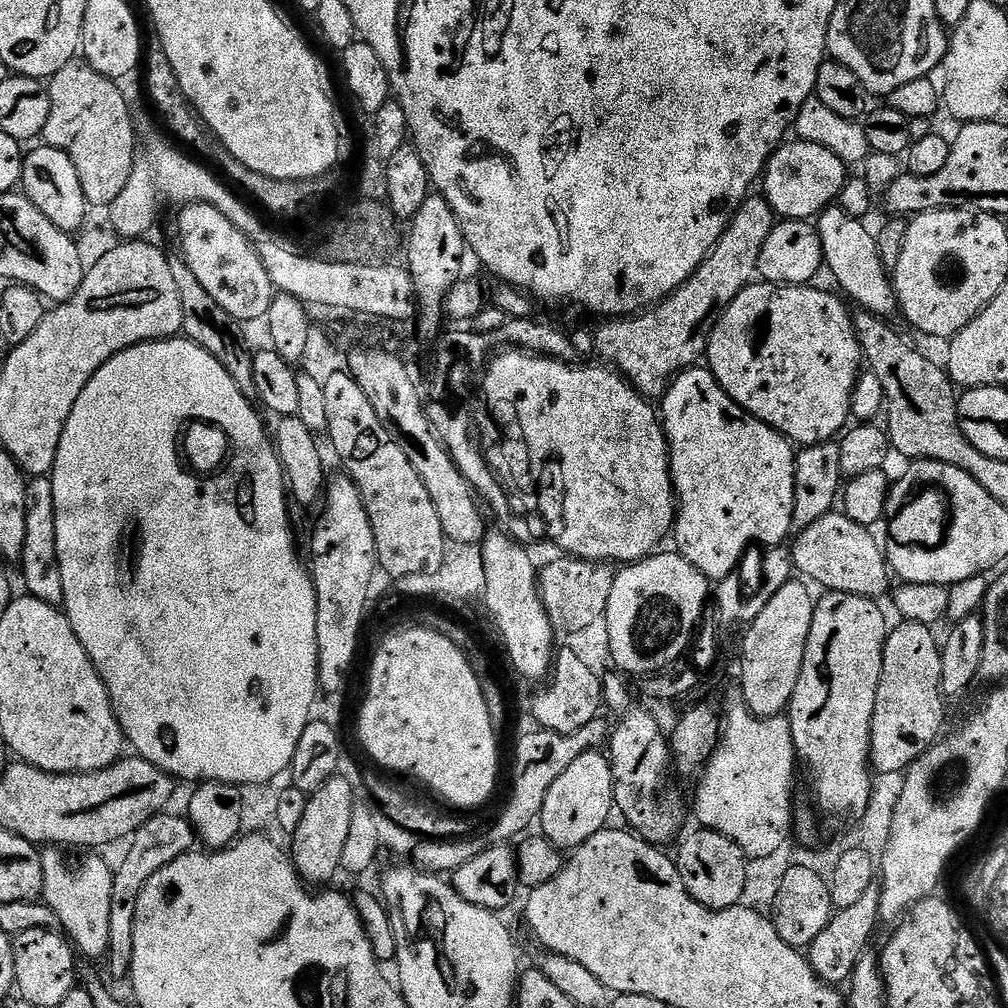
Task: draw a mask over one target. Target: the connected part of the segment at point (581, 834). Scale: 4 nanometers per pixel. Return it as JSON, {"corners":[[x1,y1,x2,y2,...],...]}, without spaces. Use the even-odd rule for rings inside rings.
{"corners":[[603,751,587,752,550,786,538,817,542,835,559,850,575,850,586,838,594,838,607,825,613,803,611,760]]}

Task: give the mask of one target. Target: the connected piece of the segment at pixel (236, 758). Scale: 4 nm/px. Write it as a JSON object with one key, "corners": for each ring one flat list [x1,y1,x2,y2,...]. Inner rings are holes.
{"corners":[[169,338,152,340,149,344,139,344,122,350,117,356,110,358,110,362,103,364,98,370,98,374,94,374,94,378,90,378,86,390,82,390,82,394,78,394,78,402,74,402,74,410,66,422,66,430,62,430,62,442,58,442,58,458,50,473,54,486,54,530,58,542,58,566,62,570,62,586,64,587,63,611,68,617,74,634,78,634,78,642,82,642,86,654,94,662,94,666,110,694,112,709,116,712,120,728,124,732,124,739,130,745,131,751,135,755,141,756,146,762,158,766,158,770,162,770,167,776,180,782,196,780,195,782,215,782,237,786,268,784,276,775,291,767,298,740,302,737,302,732,306,730,309,721,313,719,312,707,316,704,316,696,318,697,320,687,320,671,318,670,320,651,316,637,316,587,312,584,312,577,305,561,303,564,299,554,296,553,296,540,292,537,294,529,288,520,290,500,286,495,284,467,280,464,276,445,269,429,268,432,264,429,259,414,252,407,254,407,253,401,247,400,242,394,242,390,238,390,234,378,230,378,230,374,226,374,226,370,222,370,222,362,218,362,218,358,206,354,206,350,202,350,202,346,198,346,193,340],[131,528,137,528,140,533,136,536,136,557,133,558,132,565,128,565,128,556,124,553,124,535]]}

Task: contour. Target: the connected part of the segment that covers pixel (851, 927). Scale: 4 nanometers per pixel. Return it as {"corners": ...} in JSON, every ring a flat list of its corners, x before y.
{"corners":[[872,884,870,890,865,891,859,902,854,902,854,906,839,909,826,928,814,938,806,955,813,970,818,974,818,978,823,980,825,984,841,986,840,984,847,985,851,981,858,962,869,951,868,943,871,942,872,935,876,932,876,924,881,923,881,902,880,884]]}

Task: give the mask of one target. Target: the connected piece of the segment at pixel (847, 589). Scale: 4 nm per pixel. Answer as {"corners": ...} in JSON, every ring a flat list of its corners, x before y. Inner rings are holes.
{"corners":[[843,512,823,515,797,533,798,538,790,548,793,567,801,577,822,584,827,591,881,599,890,586,892,571,883,545,878,544,873,534]]}

